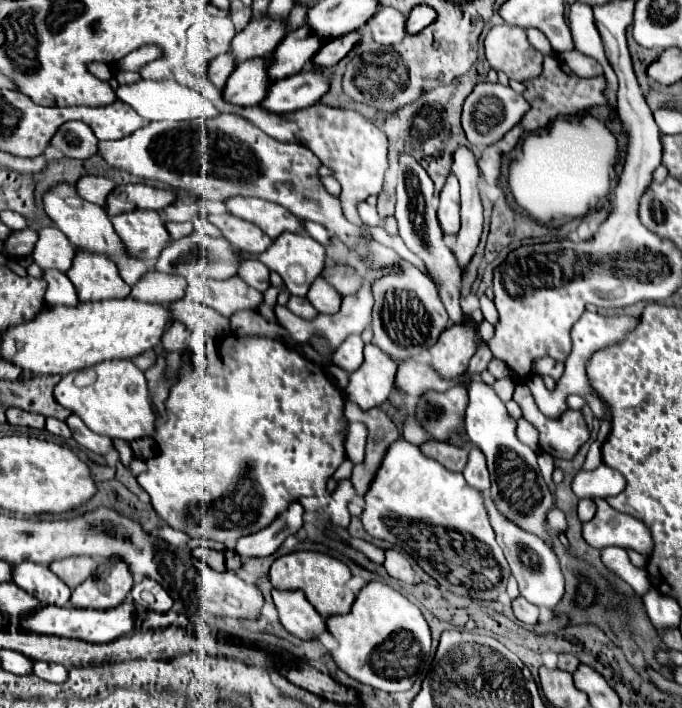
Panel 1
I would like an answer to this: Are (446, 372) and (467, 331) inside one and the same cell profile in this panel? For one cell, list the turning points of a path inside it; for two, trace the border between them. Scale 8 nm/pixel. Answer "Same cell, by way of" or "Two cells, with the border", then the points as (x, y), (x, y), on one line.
Same cell, by way of (457, 352)

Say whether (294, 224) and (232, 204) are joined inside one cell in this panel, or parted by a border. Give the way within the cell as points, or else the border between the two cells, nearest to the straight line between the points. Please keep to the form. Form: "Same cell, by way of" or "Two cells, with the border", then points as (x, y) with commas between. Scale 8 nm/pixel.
Same cell, by way of (263, 217)

